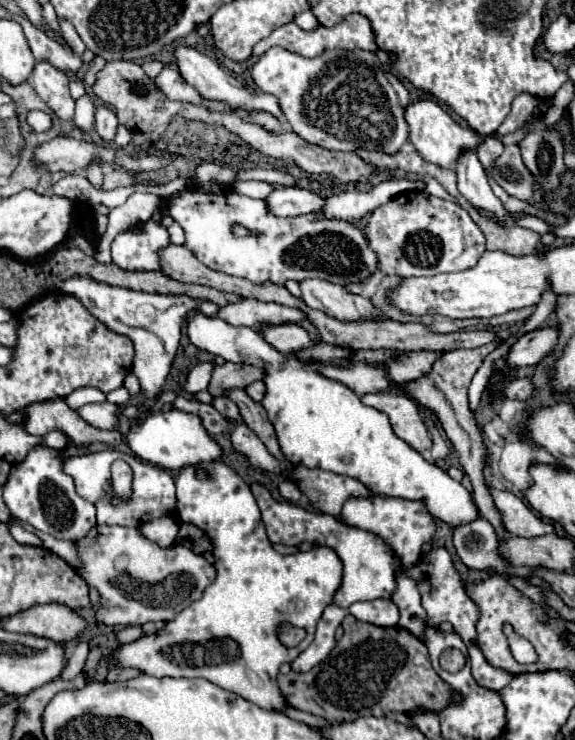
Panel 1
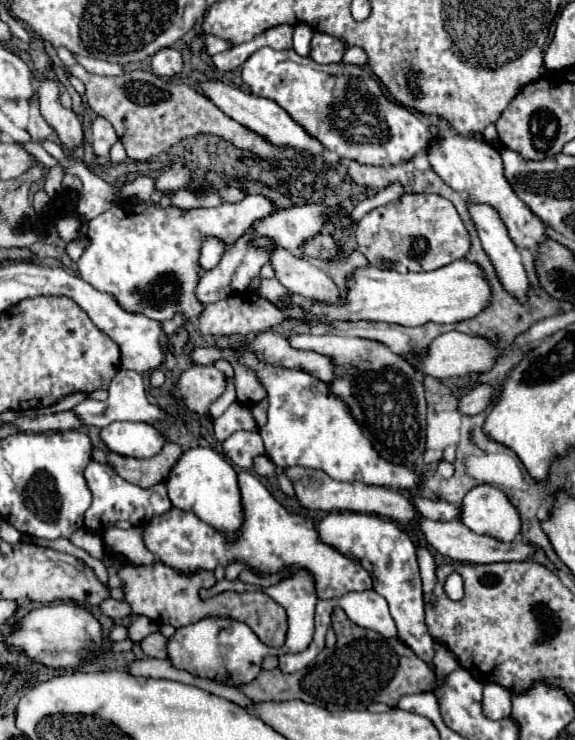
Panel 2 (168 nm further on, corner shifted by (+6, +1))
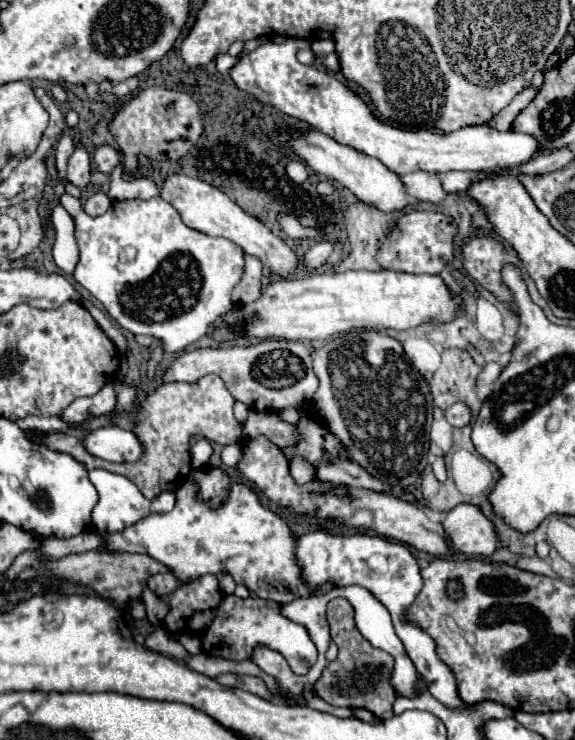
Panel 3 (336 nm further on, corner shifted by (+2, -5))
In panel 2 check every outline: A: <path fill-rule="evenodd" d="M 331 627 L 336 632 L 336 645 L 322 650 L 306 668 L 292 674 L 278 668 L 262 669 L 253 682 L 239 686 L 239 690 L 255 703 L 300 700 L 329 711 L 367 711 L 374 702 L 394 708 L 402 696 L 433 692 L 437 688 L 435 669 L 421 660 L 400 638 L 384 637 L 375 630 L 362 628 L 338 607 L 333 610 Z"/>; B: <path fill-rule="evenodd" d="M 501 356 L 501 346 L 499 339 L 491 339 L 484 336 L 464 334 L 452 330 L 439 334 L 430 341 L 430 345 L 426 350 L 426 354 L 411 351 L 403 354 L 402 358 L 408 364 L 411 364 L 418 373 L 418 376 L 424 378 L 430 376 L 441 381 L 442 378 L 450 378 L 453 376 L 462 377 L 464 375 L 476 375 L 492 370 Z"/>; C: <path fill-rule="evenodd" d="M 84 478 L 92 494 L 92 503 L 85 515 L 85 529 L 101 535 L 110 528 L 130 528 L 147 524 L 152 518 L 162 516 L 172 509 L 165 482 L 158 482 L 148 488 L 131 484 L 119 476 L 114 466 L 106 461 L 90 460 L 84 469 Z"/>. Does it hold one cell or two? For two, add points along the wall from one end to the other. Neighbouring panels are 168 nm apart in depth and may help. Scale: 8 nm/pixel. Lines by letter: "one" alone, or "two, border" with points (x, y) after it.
A: one
B: one
C: one

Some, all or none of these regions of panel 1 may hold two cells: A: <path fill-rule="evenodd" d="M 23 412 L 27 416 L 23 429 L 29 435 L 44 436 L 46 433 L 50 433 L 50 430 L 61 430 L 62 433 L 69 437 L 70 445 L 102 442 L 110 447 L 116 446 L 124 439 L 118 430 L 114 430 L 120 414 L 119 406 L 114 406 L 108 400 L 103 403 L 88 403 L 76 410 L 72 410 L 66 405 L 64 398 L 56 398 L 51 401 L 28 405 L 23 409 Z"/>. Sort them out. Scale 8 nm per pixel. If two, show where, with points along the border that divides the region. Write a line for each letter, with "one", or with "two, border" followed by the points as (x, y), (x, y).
A: two, border (75, 410), (89, 424), (97, 428), (113, 429)

